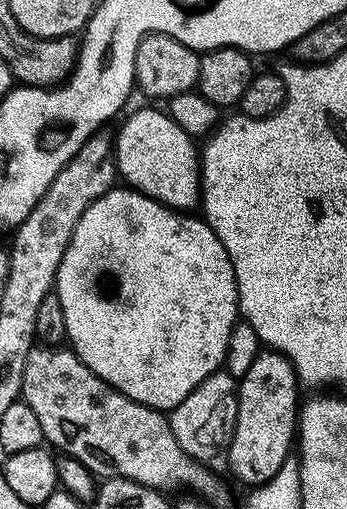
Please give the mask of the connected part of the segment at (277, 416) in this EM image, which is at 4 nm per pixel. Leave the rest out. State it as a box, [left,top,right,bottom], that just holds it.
[228,349,300,485]

